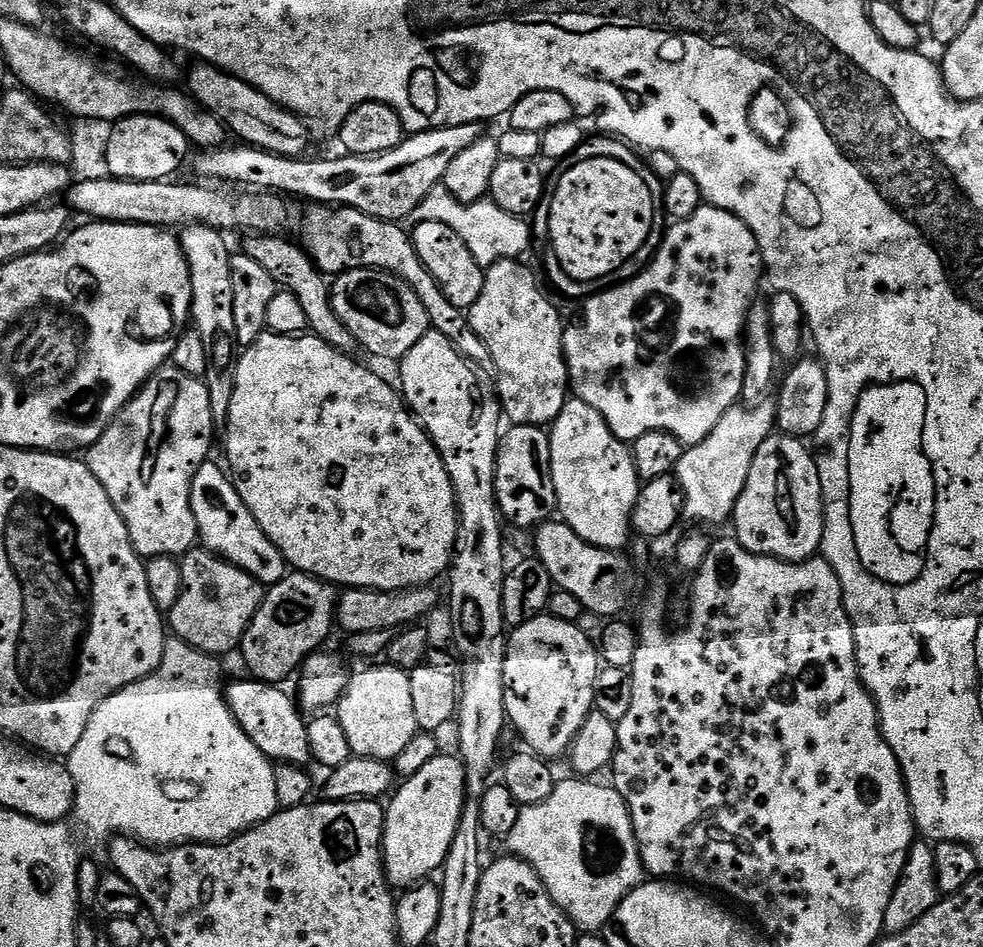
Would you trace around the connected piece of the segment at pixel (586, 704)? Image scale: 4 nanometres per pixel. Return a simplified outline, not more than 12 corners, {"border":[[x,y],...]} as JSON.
{"border":[[579,623],[515,625],[504,715],[549,762],[594,710],[602,661]]}

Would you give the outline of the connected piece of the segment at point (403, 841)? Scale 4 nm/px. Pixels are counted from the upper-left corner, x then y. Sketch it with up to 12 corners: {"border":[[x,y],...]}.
{"border":[[455,755],[391,793],[384,874],[407,890],[443,869],[465,799]]}

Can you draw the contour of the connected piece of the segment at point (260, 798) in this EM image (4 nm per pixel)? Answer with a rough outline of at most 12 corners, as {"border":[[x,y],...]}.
{"border":[[169,639],[66,758],[74,816],[223,844],[280,808],[221,661]]}

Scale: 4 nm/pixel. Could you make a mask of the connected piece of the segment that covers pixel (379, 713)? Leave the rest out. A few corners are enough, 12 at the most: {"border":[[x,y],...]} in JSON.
{"border":[[381,663],[334,708],[353,756],[395,761],[417,734],[411,678]]}

